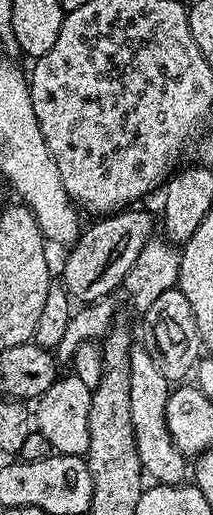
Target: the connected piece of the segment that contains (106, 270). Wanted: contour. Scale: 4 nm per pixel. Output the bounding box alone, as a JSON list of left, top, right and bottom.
[60,209,156,305]

